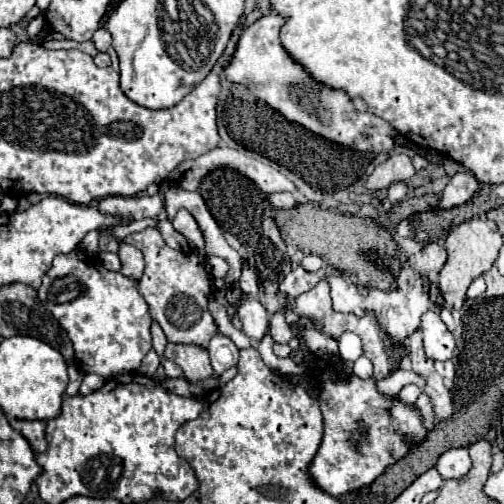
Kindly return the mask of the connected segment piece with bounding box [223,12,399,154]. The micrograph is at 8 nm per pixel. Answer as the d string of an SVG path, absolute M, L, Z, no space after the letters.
M271 12L245 28L237 44L237 54L233 56L233 62L225 68L225 80L247 86L257 98L265 100L289 122L295 122L337 146L355 152L375 154L389 154L391 150L395 150L395 138L399 132L389 122L371 112L357 112L347 92L317 82L297 60L291 58L291 54L283 48L279 40L279 30L283 24L285 18Z

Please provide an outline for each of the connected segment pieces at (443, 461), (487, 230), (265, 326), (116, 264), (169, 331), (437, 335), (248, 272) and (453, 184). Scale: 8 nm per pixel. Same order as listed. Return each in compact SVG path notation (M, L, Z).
M467 448L447 450L437 462L437 470L445 480L463 478L469 472L469 468L471 468L471 458L469 458Z
M485 216L467 220L461 226L457 226L455 230L449 232L447 242L445 242L449 258L447 258L445 266L439 272L439 290L443 292L445 304L449 308L461 308L463 306L465 292L467 292L469 284L475 278L483 276L493 266L493 262L497 260L497 254L499 254L499 248L502 245L502 236L497 230L497 226L493 222L489 222Z
M245 298L241 304L239 304L239 320L243 324L243 332L253 340L253 342L259 342L267 330L269 330L269 312L261 306L259 300L255 298Z
M103 252L103 254L99 254L99 258L101 258L101 262L103 262L103 266L105 266L107 270L121 270L121 260L119 260L117 254L113 254L113 252Z
M145 228L143 232L131 234L125 242L139 248L145 256L145 270L137 282L137 288L149 304L151 318L161 324L167 340L173 344L207 346L217 334L217 328L207 308L209 294L213 292L213 278L205 266L205 258L199 254L185 256L179 250L169 248L157 228Z
M429 310L421 316L421 330L423 330L425 352L429 358L449 360L453 356L455 338L435 310Z
M243 258L243 274L241 274L241 286L245 294L257 294L259 292L259 284L257 284L257 276L253 272L253 268L249 266L249 262Z
M469 172L455 174L449 180L449 184L445 186L445 190L441 192L437 208L447 210L447 208L461 206L461 204L465 204L465 202L469 202L473 198L475 190L477 190L477 180L473 178L473 174L469 174Z

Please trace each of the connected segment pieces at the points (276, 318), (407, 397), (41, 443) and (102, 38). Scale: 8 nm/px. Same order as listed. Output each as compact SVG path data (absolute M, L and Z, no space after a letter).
M277 312L271 316L271 336L275 342L279 344L289 344L293 340L293 332L291 328L285 324L283 312Z
M411 384L411 386L405 386L401 392L399 392L399 402L401 404L413 404L417 398L419 398L419 394L421 394L421 388L419 386L415 386L415 384Z
M11 420L13 430L23 434L27 442L31 444L35 454L43 454L47 450L47 440L45 440L45 422L41 420Z
M101 26L95 34L93 34L93 44L95 44L95 48L99 50L99 52L105 52L109 46L111 46L111 34L107 32L107 28L105 26Z

